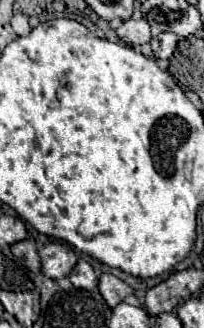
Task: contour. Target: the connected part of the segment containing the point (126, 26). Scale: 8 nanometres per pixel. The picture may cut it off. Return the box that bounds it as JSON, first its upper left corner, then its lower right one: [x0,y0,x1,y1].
[117,20,151,46]

